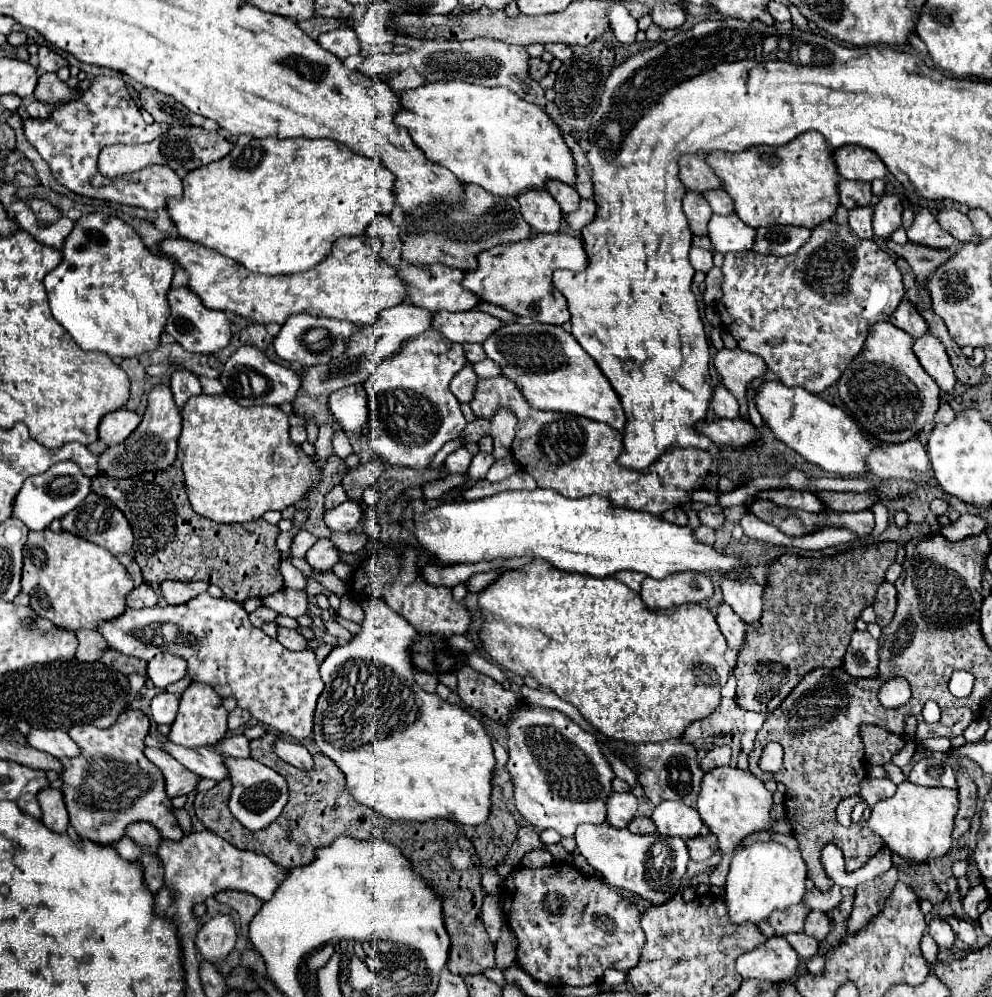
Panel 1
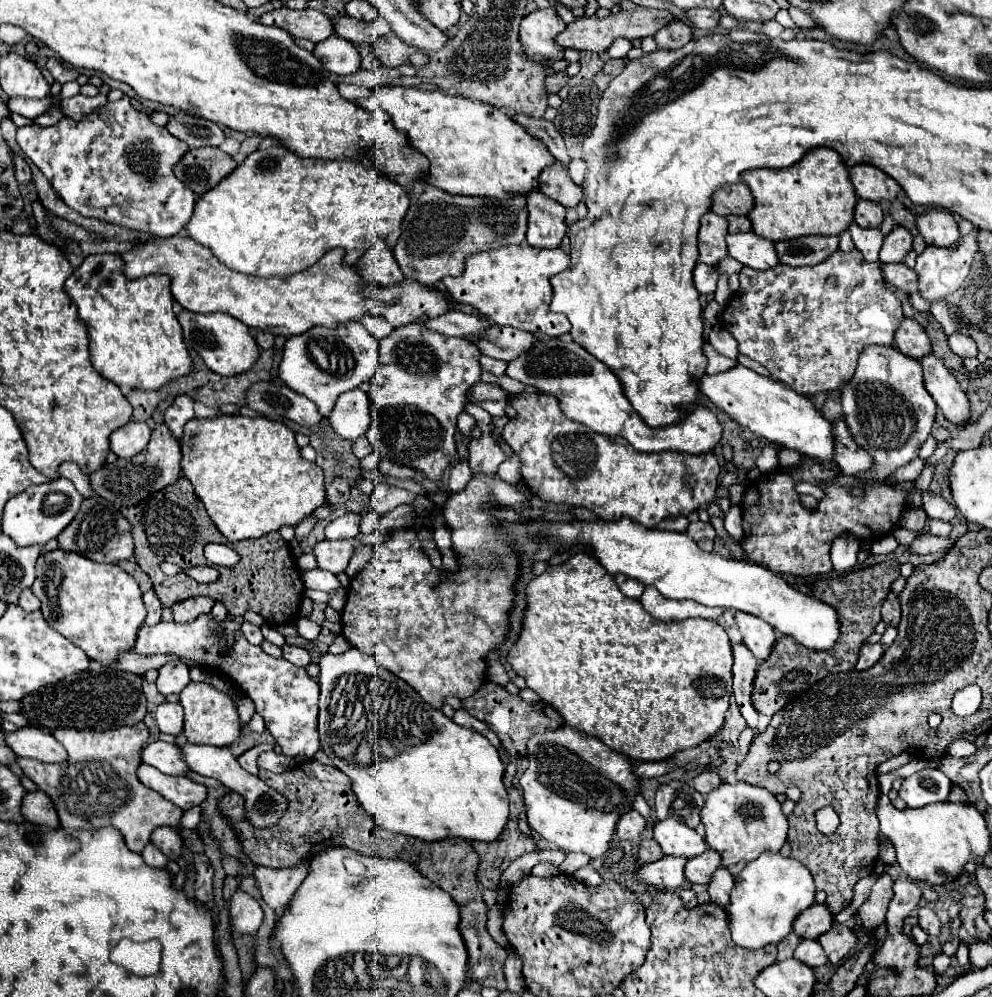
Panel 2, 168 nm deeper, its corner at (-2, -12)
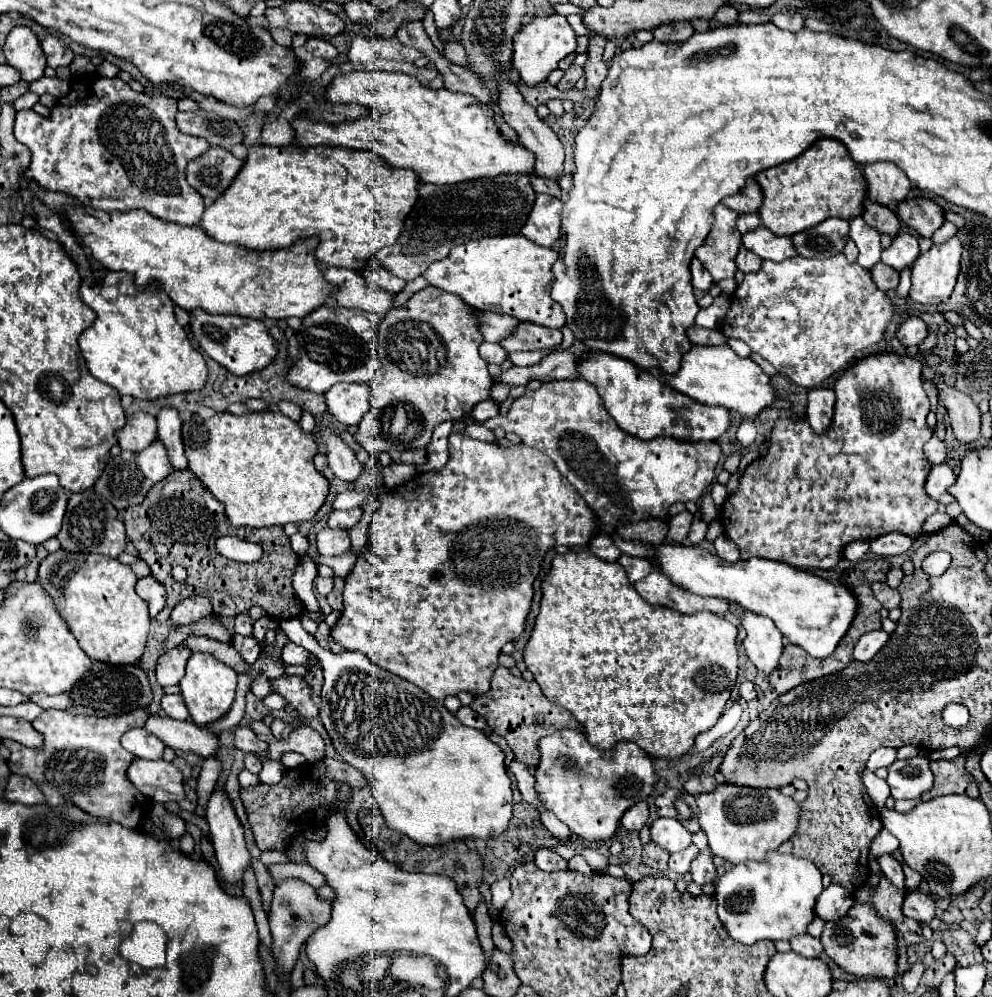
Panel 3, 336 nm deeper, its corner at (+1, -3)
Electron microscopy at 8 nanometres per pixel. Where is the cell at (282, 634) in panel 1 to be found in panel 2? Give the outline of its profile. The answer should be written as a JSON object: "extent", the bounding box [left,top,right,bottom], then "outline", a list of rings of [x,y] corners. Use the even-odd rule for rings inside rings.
{"extent":[283,645,311,667],"outline":[[[283,645],[283,657],[287,661],[291,661],[297,667],[307,667],[311,663],[309,653],[303,647],[291,647],[291,645]]]}

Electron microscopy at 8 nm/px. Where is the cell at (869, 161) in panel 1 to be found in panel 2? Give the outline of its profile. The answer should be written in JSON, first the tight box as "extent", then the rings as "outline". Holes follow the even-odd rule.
{"extent":[851,165,901,203],"outline":[[[853,165],[851,181],[861,199],[875,201],[875,203],[893,201],[901,191],[895,179],[887,177],[887,173],[883,173],[881,169],[875,169],[873,165]]]}

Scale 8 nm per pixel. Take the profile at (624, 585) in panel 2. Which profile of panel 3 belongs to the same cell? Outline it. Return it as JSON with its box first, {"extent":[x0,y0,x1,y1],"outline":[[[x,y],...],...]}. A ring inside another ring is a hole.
{"extent":[618,554,652,584],"outline":[[[622,554],[618,558],[618,562],[624,566],[626,570],[626,576],[632,584],[636,584],[638,580],[646,578],[650,572],[652,572],[652,564],[648,564],[646,558],[634,558],[634,556],[628,556],[628,554]]]}

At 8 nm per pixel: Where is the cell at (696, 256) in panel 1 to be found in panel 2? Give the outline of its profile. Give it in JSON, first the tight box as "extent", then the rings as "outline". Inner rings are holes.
{"extent":[695,263,717,295],"outline":[[[697,263],[695,271],[695,287],[701,295],[709,295],[709,293],[715,293],[715,287],[717,287],[717,269],[711,269],[709,265],[703,265],[703,263]]]}

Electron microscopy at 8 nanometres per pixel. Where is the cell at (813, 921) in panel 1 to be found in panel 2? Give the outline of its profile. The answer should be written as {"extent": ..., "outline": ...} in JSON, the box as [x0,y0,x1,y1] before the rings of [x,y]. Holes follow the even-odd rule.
{"extent":[817,923,857,965],"outline":[[[835,923],[827,933],[819,935],[817,941],[823,945],[829,961],[833,965],[839,965],[841,961],[845,961],[847,955],[851,955],[855,951],[855,947],[857,947],[857,933],[849,925]]]}

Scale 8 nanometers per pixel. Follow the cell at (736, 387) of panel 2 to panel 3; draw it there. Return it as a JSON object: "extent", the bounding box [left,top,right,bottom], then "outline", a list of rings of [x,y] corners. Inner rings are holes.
{"extent":[666,346,780,418],"outline":[[[692,346],[692,350],[682,356],[678,374],[666,376],[666,380],[674,390],[702,404],[722,406],[744,418],[756,418],[766,408],[774,406],[780,398],[780,394],[772,388],[772,380],[756,362],[734,354],[728,346]]]}

